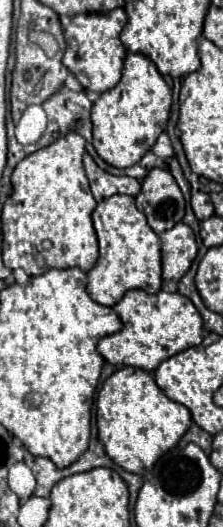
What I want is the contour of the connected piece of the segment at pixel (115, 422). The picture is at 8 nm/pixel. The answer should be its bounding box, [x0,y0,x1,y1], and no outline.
[97,366,191,476]

